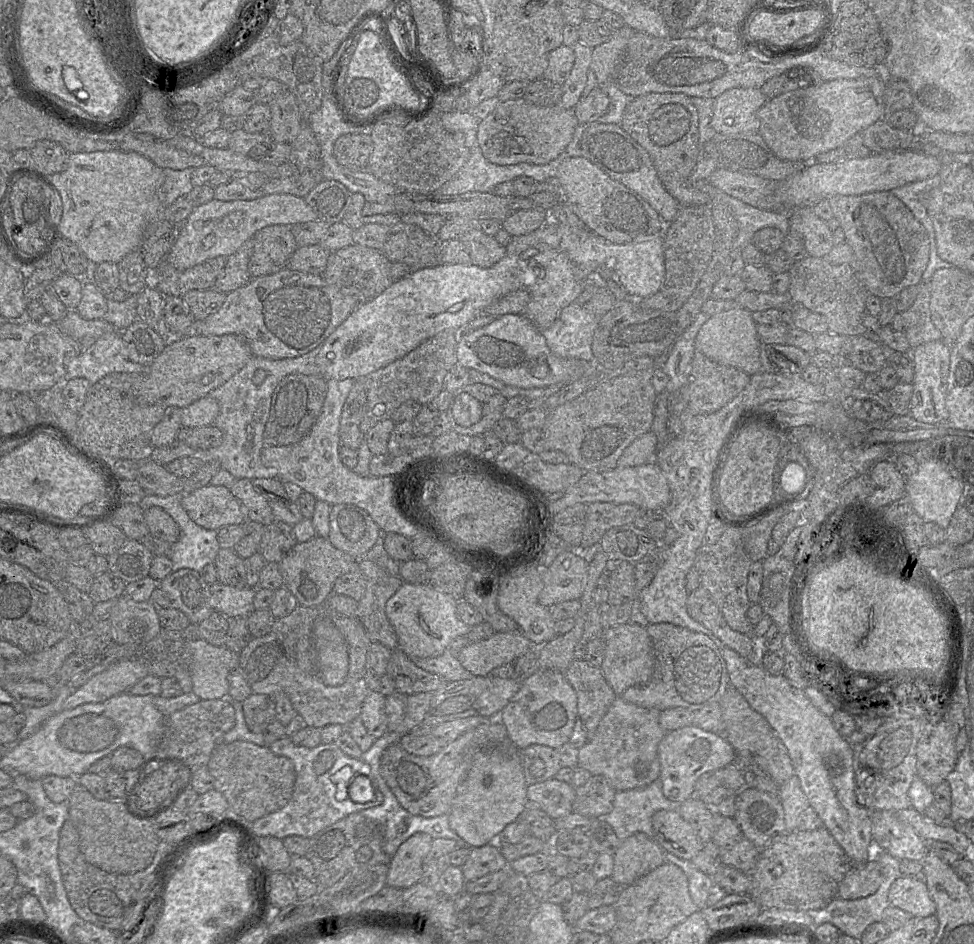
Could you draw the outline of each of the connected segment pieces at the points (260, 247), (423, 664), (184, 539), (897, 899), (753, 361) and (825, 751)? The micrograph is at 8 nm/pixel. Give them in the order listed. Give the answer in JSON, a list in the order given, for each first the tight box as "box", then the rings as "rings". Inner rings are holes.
[{"box":[248,225,298,278],"rings":[[[271,225],[258,231],[248,264],[251,278],[273,274],[285,267],[298,248],[291,228]]]},{"box":[410,649,474,681],"rings":[[[446,649],[441,655],[432,658],[410,658],[415,665],[427,672],[442,677],[445,681],[470,679],[474,675],[458,661],[457,653]]]},{"box":[139,494,221,572],"rings":[[[146,494],[139,503],[139,506],[143,511],[152,506],[158,506],[164,509],[177,523],[180,529],[180,536],[178,540],[172,544],[169,554],[172,562],[172,572],[180,569],[192,569],[201,572],[206,565],[214,563],[218,551],[221,549],[217,540],[217,531],[205,529],[193,522],[181,506],[182,497],[183,494],[170,496]]]},{"box":[888,877,936,918],"rings":[[[913,877],[897,878],[890,887],[888,901],[912,918],[925,918],[936,913],[936,905],[925,882]]]},{"box":[695,308,761,376],"rings":[[[743,308],[714,314],[698,331],[695,339],[696,351],[718,364],[735,367],[752,376],[761,371],[760,339],[756,325],[751,312]]]},{"box":[721,647,875,865],"rings":[[[728,647],[722,648],[721,653],[730,685],[766,719],[785,746],[794,775],[823,827],[840,845],[852,865],[865,864],[872,858],[875,844],[869,811],[858,804],[854,791],[853,746],[836,731],[831,717],[812,704],[804,689],[792,686],[783,674],[771,675],[761,665],[749,662]]]}]

